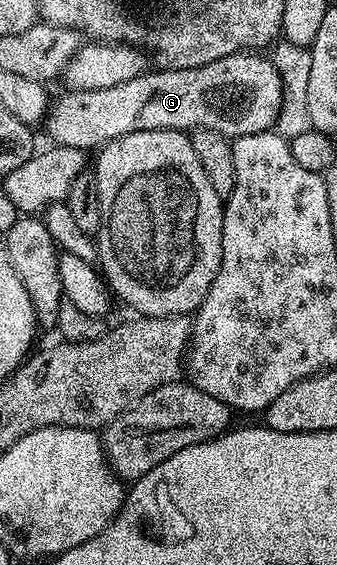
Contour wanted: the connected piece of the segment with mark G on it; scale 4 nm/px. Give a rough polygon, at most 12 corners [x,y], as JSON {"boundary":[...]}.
{"boundary":[[272,58],[66,90],[43,127],[86,153],[136,131],[270,130]]}

